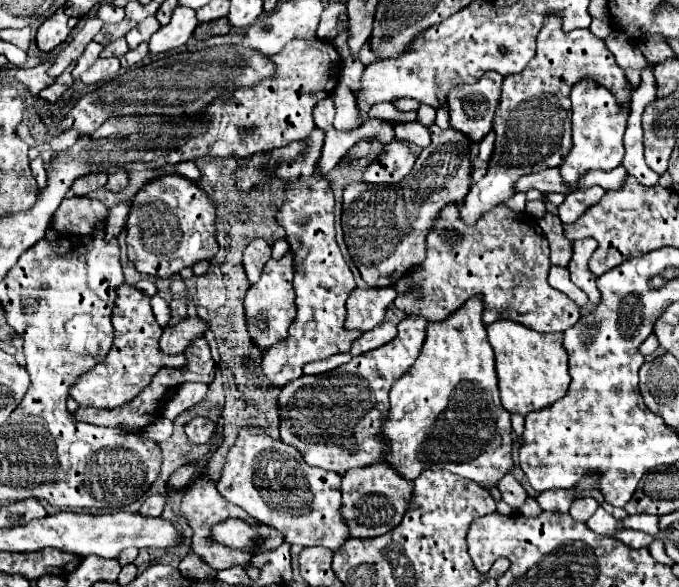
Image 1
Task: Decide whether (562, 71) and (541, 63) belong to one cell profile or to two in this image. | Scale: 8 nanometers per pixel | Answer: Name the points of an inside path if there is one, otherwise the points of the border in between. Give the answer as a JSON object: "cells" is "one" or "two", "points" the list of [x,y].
{"cells":"one","points":[[552,70]]}

